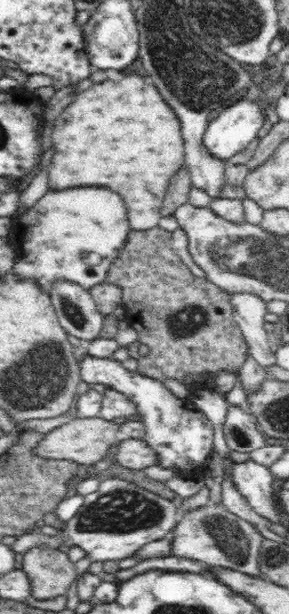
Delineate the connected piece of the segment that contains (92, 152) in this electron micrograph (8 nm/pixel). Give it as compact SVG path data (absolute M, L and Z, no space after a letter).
M126 74L120 83L105 80L92 84L90 89L77 93L52 127L54 157L48 165L50 189L70 189L72 185L108 185L124 197L131 229L149 230L162 219L161 205L170 177L184 167L184 139L180 135L180 121L164 103L158 89L148 85L142 76Z

